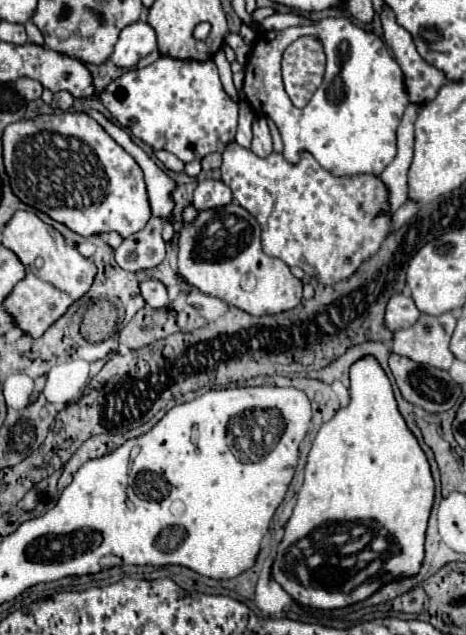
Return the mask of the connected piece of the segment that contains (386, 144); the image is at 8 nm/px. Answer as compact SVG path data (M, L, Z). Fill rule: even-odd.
M322 19L310 27L288 27L282 31L264 31L252 45L252 53L246 63L246 79L244 79L244 93L250 106L257 115L270 117L284 143L284 157L288 163L296 165L300 161L302 151L310 151L316 161L334 177L354 177L354 175L380 175L396 157L396 129L400 125L402 113L408 107L408 93L404 87L404 75L394 57L390 55L388 47L382 39L348 19ZM300 35L316 35L326 47L326 75L322 87L314 93L312 101L298 109L292 105L288 93L284 91L282 75L280 75L280 61L282 53L292 41Z

